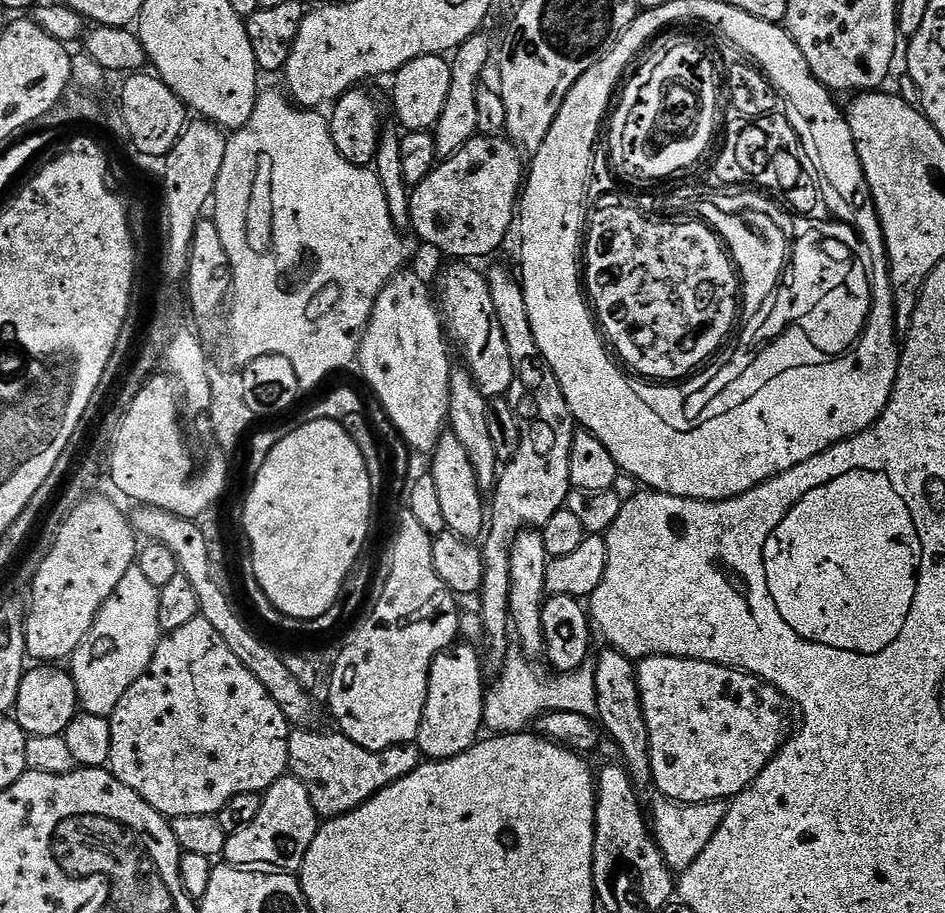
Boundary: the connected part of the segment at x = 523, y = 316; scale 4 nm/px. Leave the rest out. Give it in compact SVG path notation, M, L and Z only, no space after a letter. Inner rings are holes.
M492 268L487 269L486 275L488 277L488 285L490 286L490 298L494 302L494 314L498 314L498 322L502 322L502 334L506 334L506 347L510 349L510 362L514 366L514 382L510 386L508 395L506 397L508 405L514 410L514 414L518 418L518 426L520 427L520 449L518 454L514 454L514 458L507 461L506 467L499 473L494 493L490 498L490 519L486 524L486 535L482 540L482 555L484 558L484 577L482 578L482 586L478 593L478 611L480 613L480 621L484 624L484 636L488 640L488 656L486 652L486 666L491 677L497 677L500 674L501 667L504 665L504 659L508 656L510 645L508 645L508 632L510 636L510 625L512 622L512 615L508 607L510 606L510 594L512 593L510 584L510 554L514 542L520 536L520 533L525 530L540 530L546 522L550 522L550 518L554 518L554 514L558 514L558 510L565 507L568 502L568 494L572 491L572 483L570 482L570 450L572 449L572 439L578 430L578 425L572 419L572 411L566 402L566 398L562 394L562 386L558 386L558 378L554 378L554 370L550 370L550 366L546 362L546 358L542 358L542 350L538 350L538 342L534 342L534 330L530 326L530 314L526 314L526 298L524 297L524 285L520 283L517 273L512 272L508 268Z

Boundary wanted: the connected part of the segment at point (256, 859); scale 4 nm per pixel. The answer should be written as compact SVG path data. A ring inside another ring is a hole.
M291 774L278 777L263 793L263 797L258 818L254 818L250 826L229 835L223 859L237 868L267 866L289 874L299 873L306 858L306 850L310 850L310 842L314 842L322 823L314 810L314 802L310 802L306 786L302 786L300 779Z

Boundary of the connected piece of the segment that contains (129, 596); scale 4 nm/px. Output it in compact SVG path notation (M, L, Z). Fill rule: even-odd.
M134 566L100 608L90 634L86 634L78 650L70 657L70 675L83 711L111 717L118 702L122 702L122 694L126 694L126 690L130 690L130 686L134 686L148 669L162 639L158 622L159 597L160 590L146 579L146 574L142 574L138 566Z

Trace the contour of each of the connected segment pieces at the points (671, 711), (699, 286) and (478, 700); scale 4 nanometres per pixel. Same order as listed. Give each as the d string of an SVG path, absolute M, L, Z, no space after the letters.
M673 654L647 656L639 661L636 676L649 730L655 791L681 805L731 801L739 792L750 787L762 770L766 770L790 735L788 719L794 716L790 702L774 685L741 668L727 668L705 660L684 660Z
M623 206L614 210L599 210L595 213L596 217L591 217L590 227L586 232L586 292L594 305L595 315L598 317L599 327L603 335L610 341L611 347L616 347L615 355L621 361L625 360L630 367L646 366L652 370L653 378L656 382L662 382L669 374L668 367L672 365L673 381L680 382L685 378L691 377L705 362L711 361L725 347L727 336L733 335L734 329L738 324L738 317L742 312L742 284L738 279L737 269L734 261L726 251L725 245L713 229L703 222L669 222L665 227L661 227L661 222L650 222L649 219L638 215L638 208L633 206Z
M468 642L457 643L437 655L431 664L426 710L423 711L422 724L415 739L421 755L429 761L456 757L479 739L478 732L483 727L486 682L484 684L482 680L484 662L475 648Z

